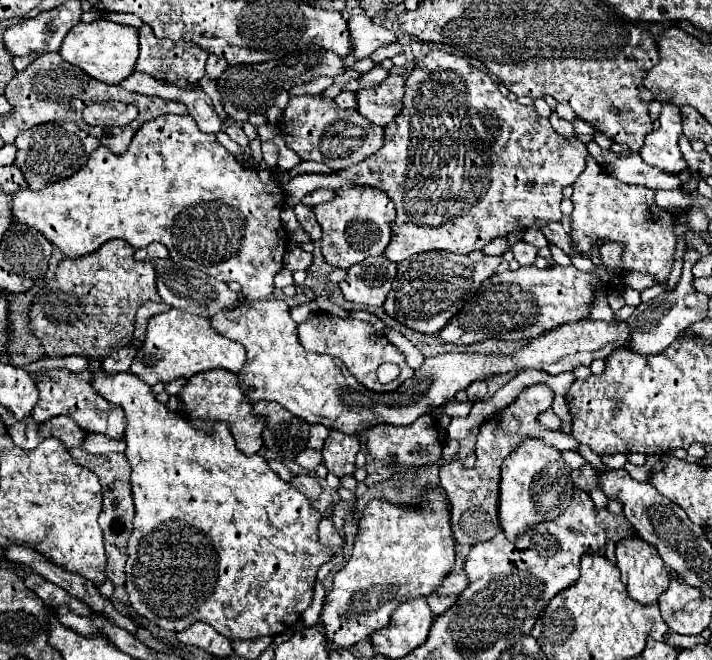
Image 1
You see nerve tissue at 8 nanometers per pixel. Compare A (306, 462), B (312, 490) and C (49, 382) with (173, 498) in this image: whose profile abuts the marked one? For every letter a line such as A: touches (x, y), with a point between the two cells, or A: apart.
A: apart
B: touches (300, 492)
C: touches (109, 401)

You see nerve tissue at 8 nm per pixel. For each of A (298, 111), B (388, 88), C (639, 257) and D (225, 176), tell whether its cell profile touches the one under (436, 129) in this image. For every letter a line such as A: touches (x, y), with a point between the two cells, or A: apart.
A: touches (366, 157)
B: touches (401, 106)
C: touches (582, 169)
D: touches (283, 195)

